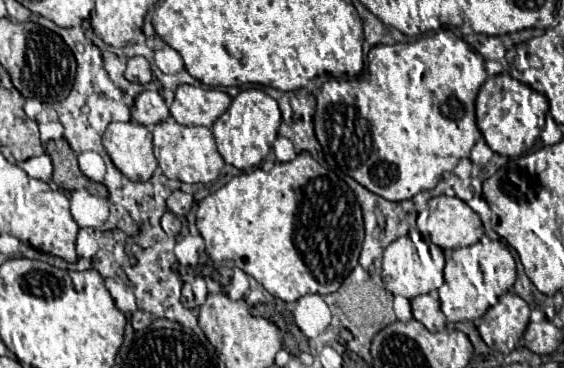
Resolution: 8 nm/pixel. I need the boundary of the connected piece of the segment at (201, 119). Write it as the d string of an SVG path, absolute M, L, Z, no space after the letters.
M181 84L175 92L171 116L183 126L211 128L213 122L229 108L229 104L231 98L217 88Z

